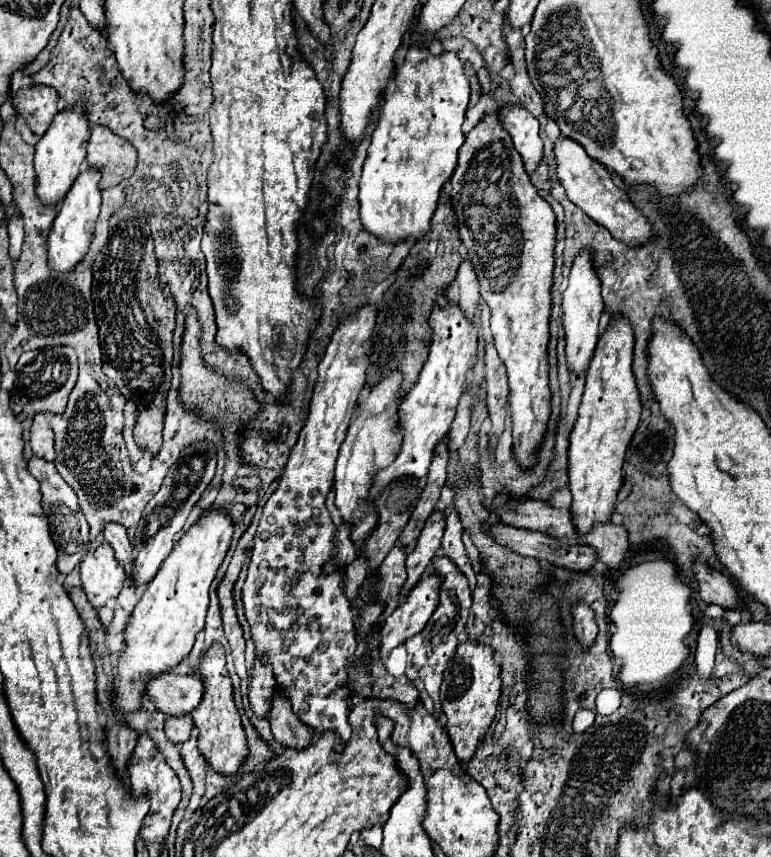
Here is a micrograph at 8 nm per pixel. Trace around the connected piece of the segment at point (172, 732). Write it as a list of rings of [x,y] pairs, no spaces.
[[[168,716],[166,718],[164,732],[166,732],[170,742],[174,742],[174,744],[186,742],[190,738],[190,730],[192,730],[192,718],[190,716]]]

